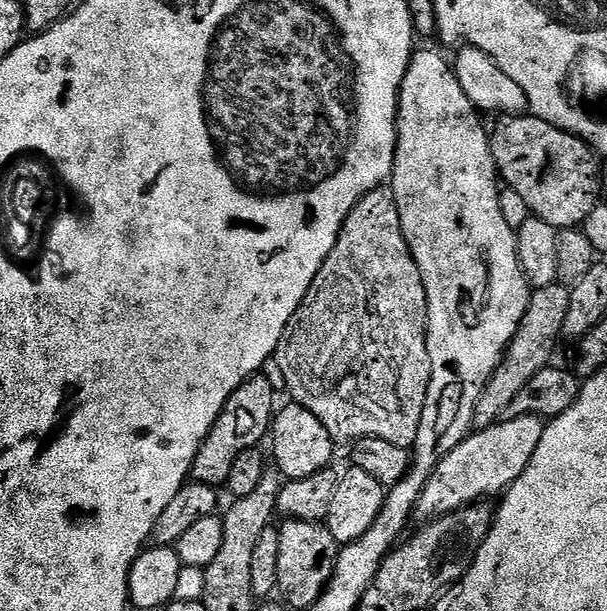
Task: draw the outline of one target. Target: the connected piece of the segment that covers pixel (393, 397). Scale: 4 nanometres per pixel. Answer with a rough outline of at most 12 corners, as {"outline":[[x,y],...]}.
{"outline":[[393,190],[345,217],[277,361],[334,442],[409,449],[427,291]]}

